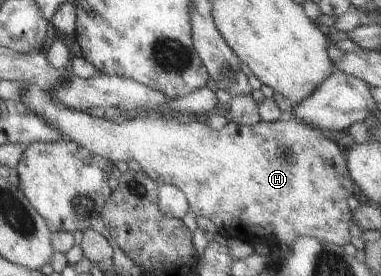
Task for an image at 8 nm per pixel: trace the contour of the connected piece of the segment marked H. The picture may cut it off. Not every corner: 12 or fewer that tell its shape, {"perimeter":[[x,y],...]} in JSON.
{"perimeter":[[25,85],[66,141],[133,160],[218,234],[350,243],[353,181],[287,117],[114,123]]}

